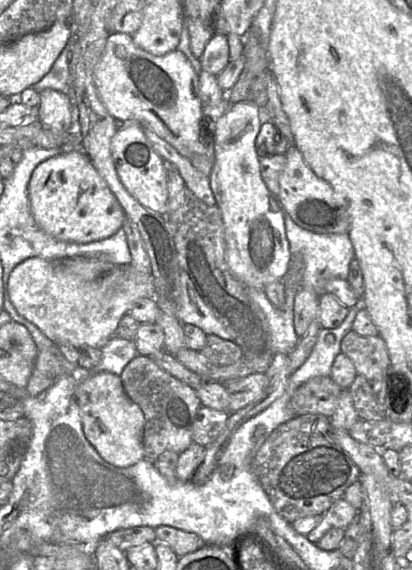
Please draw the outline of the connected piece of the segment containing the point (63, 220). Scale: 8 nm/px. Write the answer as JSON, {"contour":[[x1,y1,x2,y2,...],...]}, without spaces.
{"contour":[[78,150,61,153,40,163,31,175,28,198,32,216,38,227,54,239,64,242,86,244,109,238,122,227,126,216,90,159]]}

